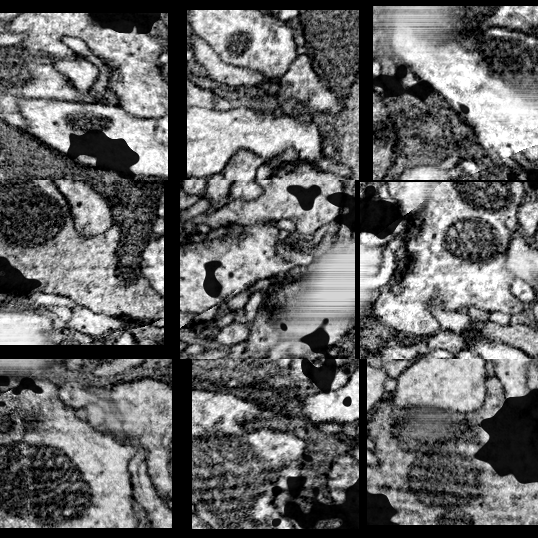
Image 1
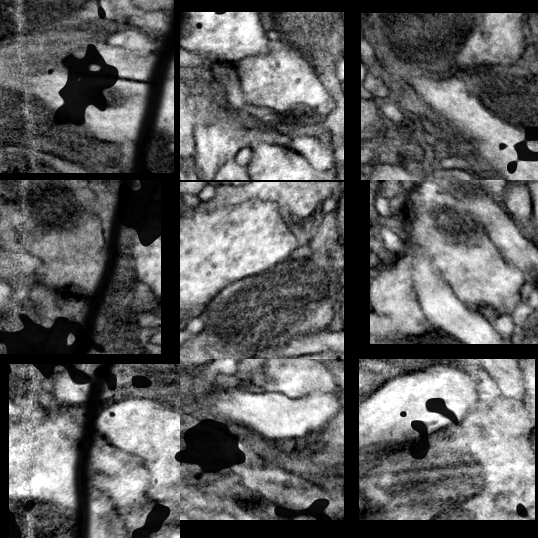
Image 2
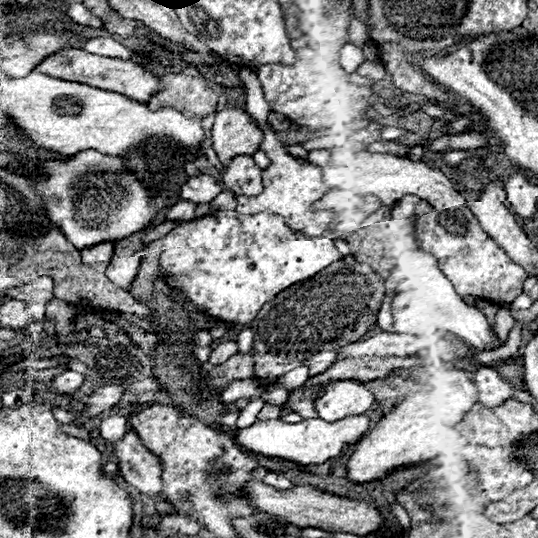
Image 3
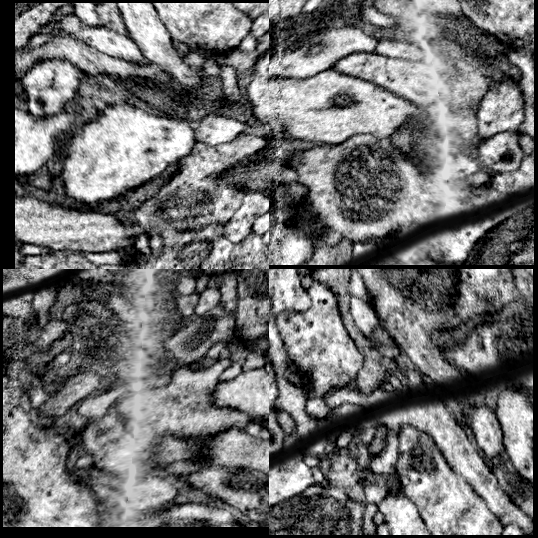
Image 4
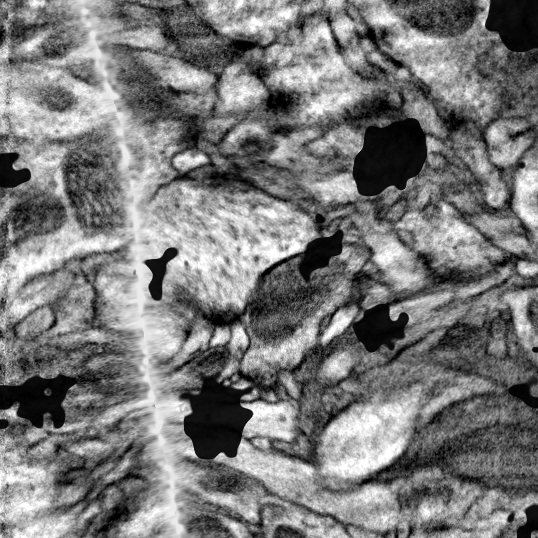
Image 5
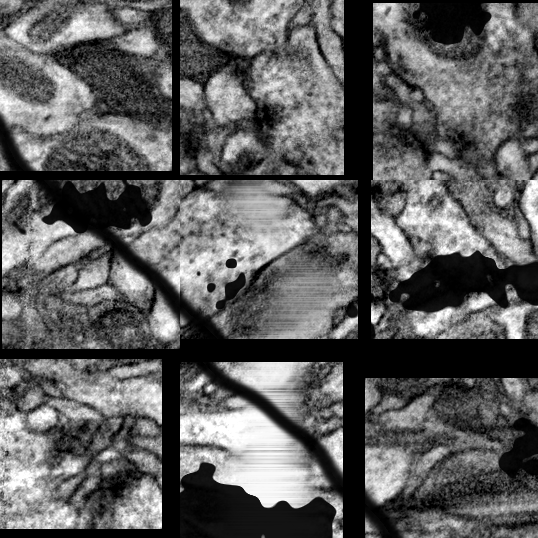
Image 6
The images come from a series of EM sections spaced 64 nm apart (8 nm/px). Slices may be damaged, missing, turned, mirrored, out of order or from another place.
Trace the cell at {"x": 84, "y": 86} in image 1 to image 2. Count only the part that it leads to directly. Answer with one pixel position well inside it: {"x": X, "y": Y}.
{"x": 133, "y": 40}

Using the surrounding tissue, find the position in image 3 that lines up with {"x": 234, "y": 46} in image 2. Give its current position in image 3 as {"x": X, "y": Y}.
{"x": 258, "y": 53}

